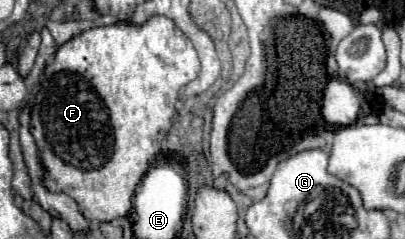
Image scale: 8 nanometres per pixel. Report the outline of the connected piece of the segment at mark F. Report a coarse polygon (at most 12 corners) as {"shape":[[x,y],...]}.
{"shape":[[175,22],[95,26],[41,74],[45,188],[123,218],[197,50]]}

